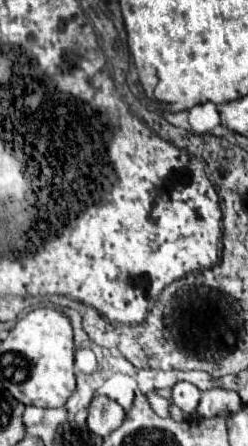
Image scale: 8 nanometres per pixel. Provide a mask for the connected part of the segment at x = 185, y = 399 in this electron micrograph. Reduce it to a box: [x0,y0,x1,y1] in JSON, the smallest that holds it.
[173,382,199,414]

